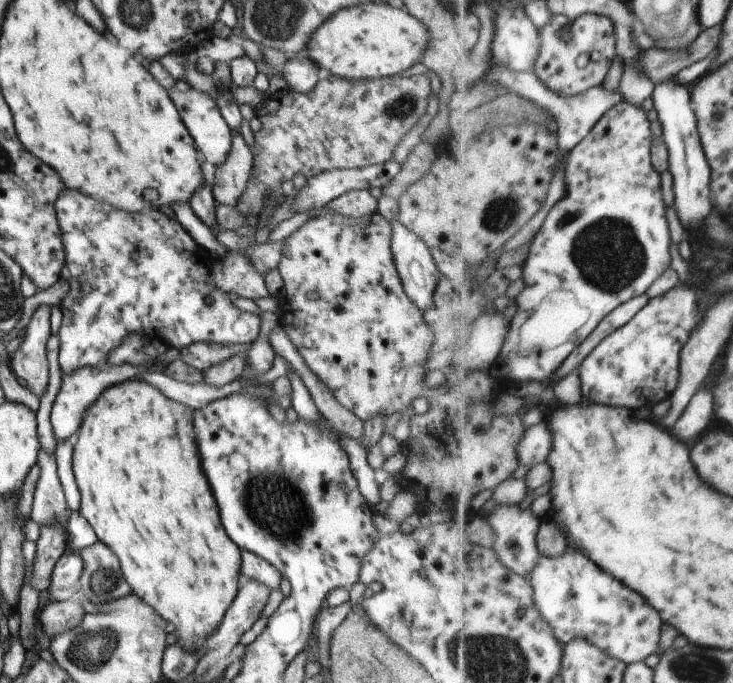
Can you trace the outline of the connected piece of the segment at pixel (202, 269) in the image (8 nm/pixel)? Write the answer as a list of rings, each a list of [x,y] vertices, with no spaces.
[[[68,187],[60,192],[54,208],[62,230],[66,266],[70,270],[67,280],[70,289],[61,300],[62,323],[57,333],[60,336],[59,366],[64,374],[82,366],[104,364],[108,354],[134,332],[142,332],[178,349],[194,342],[212,342],[228,347],[256,340],[261,329],[260,316],[236,308],[231,295],[208,282],[211,257],[176,218],[158,210],[130,214]]]

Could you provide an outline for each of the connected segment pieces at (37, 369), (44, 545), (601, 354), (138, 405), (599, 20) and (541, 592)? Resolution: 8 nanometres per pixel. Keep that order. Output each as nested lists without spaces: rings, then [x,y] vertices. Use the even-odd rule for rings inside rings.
[[[42,304],[34,312],[32,319],[24,334],[24,342],[18,346],[9,360],[12,372],[18,378],[22,378],[29,386],[32,392],[42,394],[48,386],[48,358],[46,357],[46,342],[50,338],[50,307],[47,304]]]
[[[48,524],[48,526],[39,527],[40,537],[36,542],[37,555],[32,574],[34,574],[36,590],[47,592],[52,576],[54,576],[54,568],[64,554],[66,532],[60,524]]]
[[[684,284],[676,286],[668,294],[654,297],[626,326],[614,332],[612,336],[603,340],[582,364],[582,384],[584,394],[596,404],[608,404],[608,406],[628,406],[628,408],[650,408],[654,402],[666,400],[670,394],[676,392],[680,382],[680,346],[686,346],[690,340],[692,330],[700,324],[704,318],[704,310],[708,308],[708,302],[712,298],[704,292],[696,292],[694,288],[688,288]]]
[[[132,377],[102,392],[86,410],[73,441],[73,473],[80,491],[80,514],[90,522],[100,542],[116,554],[132,592],[166,622],[166,630],[178,630],[182,642],[202,646],[210,634],[218,632],[228,606],[238,594],[242,558],[240,548],[226,536],[220,524],[216,500],[198,466],[192,410],[166,398],[143,377]]]
[[[554,14],[552,22],[541,28],[542,52],[535,73],[552,92],[560,96],[576,96],[604,84],[617,53],[617,27],[608,15],[584,14],[570,22],[566,14]],[[570,26],[570,40],[562,38],[562,30]]]
[[[570,546],[560,558],[542,555],[536,570],[527,577],[536,590],[538,610],[550,622],[556,638],[564,646],[574,638],[586,638],[628,665],[644,662],[660,650],[664,626],[660,612],[648,606],[642,594],[630,590],[584,552]]]

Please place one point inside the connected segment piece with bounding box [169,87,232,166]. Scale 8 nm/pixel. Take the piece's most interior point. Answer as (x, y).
(201, 115)

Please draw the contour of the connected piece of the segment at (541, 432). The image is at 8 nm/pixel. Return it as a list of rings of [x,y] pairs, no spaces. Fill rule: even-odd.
[[[544,420],[542,424],[538,424],[534,428],[529,428],[522,439],[520,448],[518,448],[522,466],[527,465],[531,470],[532,466],[546,462],[552,452],[552,442],[554,442],[554,434],[550,430],[548,420]]]

